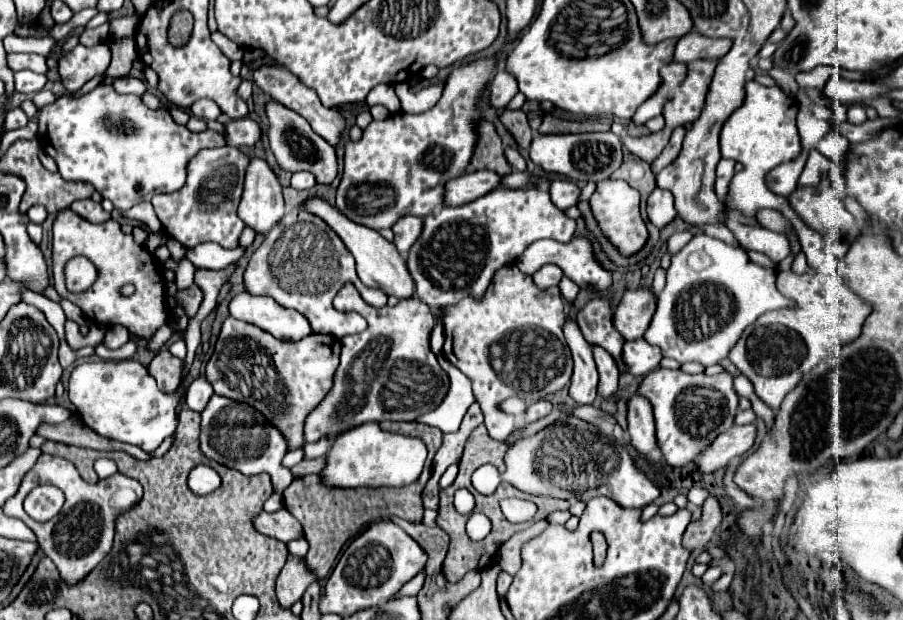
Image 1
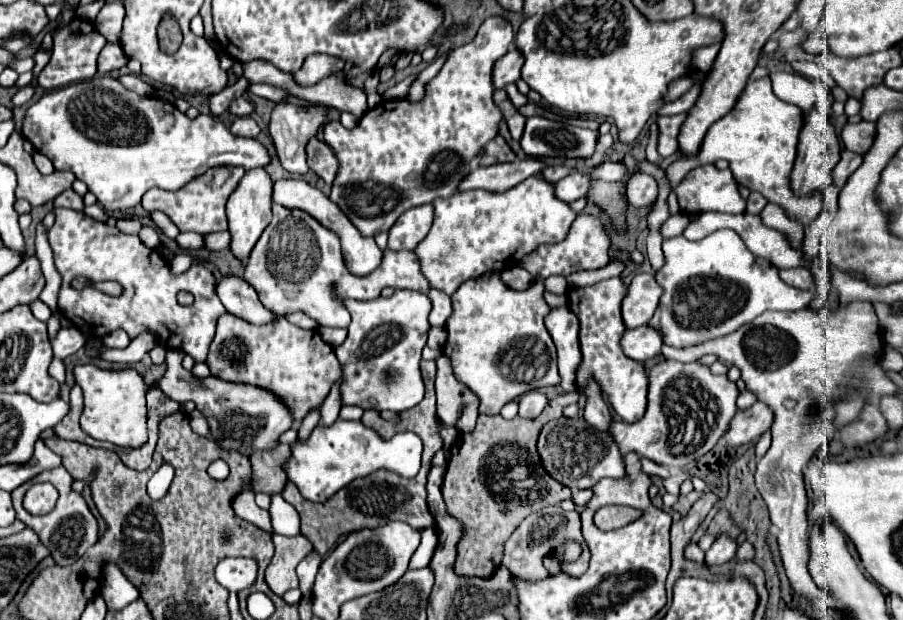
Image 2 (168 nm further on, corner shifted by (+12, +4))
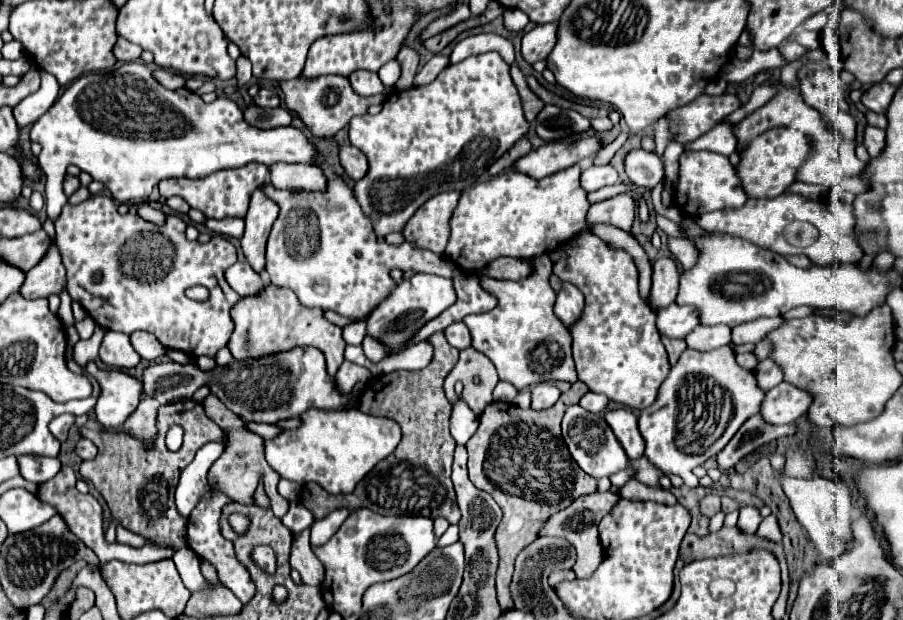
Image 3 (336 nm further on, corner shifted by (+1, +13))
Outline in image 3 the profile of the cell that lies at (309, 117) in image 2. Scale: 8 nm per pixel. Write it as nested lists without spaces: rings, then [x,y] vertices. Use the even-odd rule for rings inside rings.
[[[319,76],[317,80],[287,80],[281,82],[281,90],[285,94],[285,106],[293,114],[301,118],[301,122],[309,128],[309,132],[317,138],[331,138],[335,136],[343,126],[349,124],[349,120],[357,114],[365,114],[369,104],[381,104],[385,100],[385,94],[377,94],[371,98],[361,100],[351,88],[349,80],[345,76]]]

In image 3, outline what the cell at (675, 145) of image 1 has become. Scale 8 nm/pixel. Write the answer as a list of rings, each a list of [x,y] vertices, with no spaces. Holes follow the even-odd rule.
[[[703,94],[697,100],[693,100],[693,104],[675,108],[665,114],[665,118],[669,120],[671,140],[681,144],[693,142],[739,106],[741,102],[733,94],[721,94],[721,96]]]

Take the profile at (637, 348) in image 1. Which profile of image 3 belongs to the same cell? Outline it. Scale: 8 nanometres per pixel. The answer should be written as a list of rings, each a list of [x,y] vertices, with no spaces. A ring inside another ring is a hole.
[[[671,304],[657,312],[657,330],[667,338],[685,338],[697,324],[697,312],[691,306]]]

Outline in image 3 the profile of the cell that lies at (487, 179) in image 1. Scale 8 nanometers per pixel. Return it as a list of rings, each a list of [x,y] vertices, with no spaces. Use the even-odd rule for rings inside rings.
[[[583,138],[573,144],[547,142],[547,144],[539,146],[537,150],[531,150],[529,154],[521,156],[513,164],[513,170],[539,180],[553,172],[565,170],[583,158],[595,156],[599,152],[599,148],[601,148],[601,144],[597,138]]]

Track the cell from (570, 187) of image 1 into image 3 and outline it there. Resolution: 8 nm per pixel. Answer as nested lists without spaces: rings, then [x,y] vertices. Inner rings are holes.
[[[589,166],[581,172],[581,188],[587,190],[587,192],[593,192],[593,190],[599,190],[603,186],[611,186],[619,182],[619,176],[615,172],[613,166]]]

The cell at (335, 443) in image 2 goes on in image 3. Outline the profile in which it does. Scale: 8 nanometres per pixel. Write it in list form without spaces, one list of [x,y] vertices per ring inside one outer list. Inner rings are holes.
[[[357,408],[351,410],[309,410],[307,414],[301,416],[303,424],[297,430],[285,430],[273,440],[265,440],[265,458],[271,464],[273,470],[279,472],[281,478],[293,480],[297,484],[305,482],[317,482],[325,492],[329,494],[349,494],[357,486],[357,482],[375,468],[375,464],[383,458],[387,458],[399,444],[401,440],[401,430],[399,424],[391,418],[377,418],[363,414]]]

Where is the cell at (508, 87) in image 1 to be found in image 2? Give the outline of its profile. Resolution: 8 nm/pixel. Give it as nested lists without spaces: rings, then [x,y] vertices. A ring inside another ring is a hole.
[[[512,45],[512,49],[500,57],[494,65],[494,87],[502,89],[506,83],[514,83],[520,79],[520,71],[522,71],[522,53],[518,53],[518,47]]]

